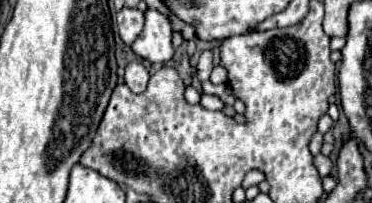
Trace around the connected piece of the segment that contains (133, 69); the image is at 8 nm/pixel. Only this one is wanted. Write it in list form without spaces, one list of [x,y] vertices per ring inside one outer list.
[[[131,61],[127,67],[125,67],[125,85],[133,91],[133,93],[143,93],[145,87],[147,87],[147,81],[149,81],[149,71],[137,63],[137,61]]]

